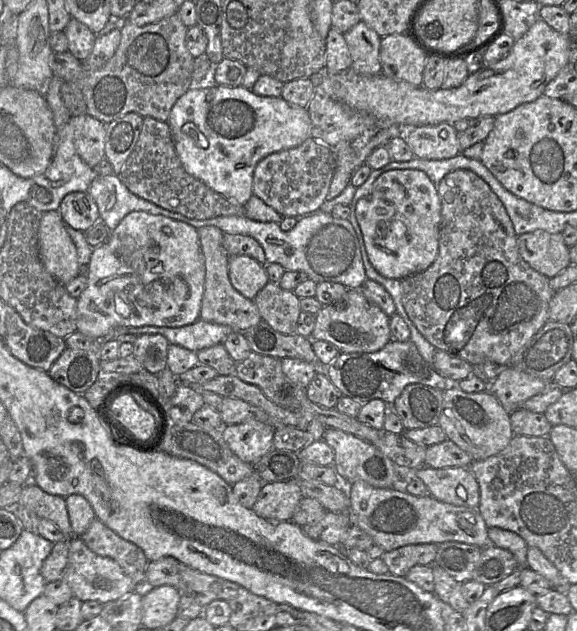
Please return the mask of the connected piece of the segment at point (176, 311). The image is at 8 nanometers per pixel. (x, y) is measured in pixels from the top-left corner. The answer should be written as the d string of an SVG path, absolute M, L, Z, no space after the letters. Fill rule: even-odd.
M131 212L105 243L93 248L87 267L87 286L77 298L76 331L102 341L115 328L190 325L200 318L204 281L204 257L196 228L163 215Z

